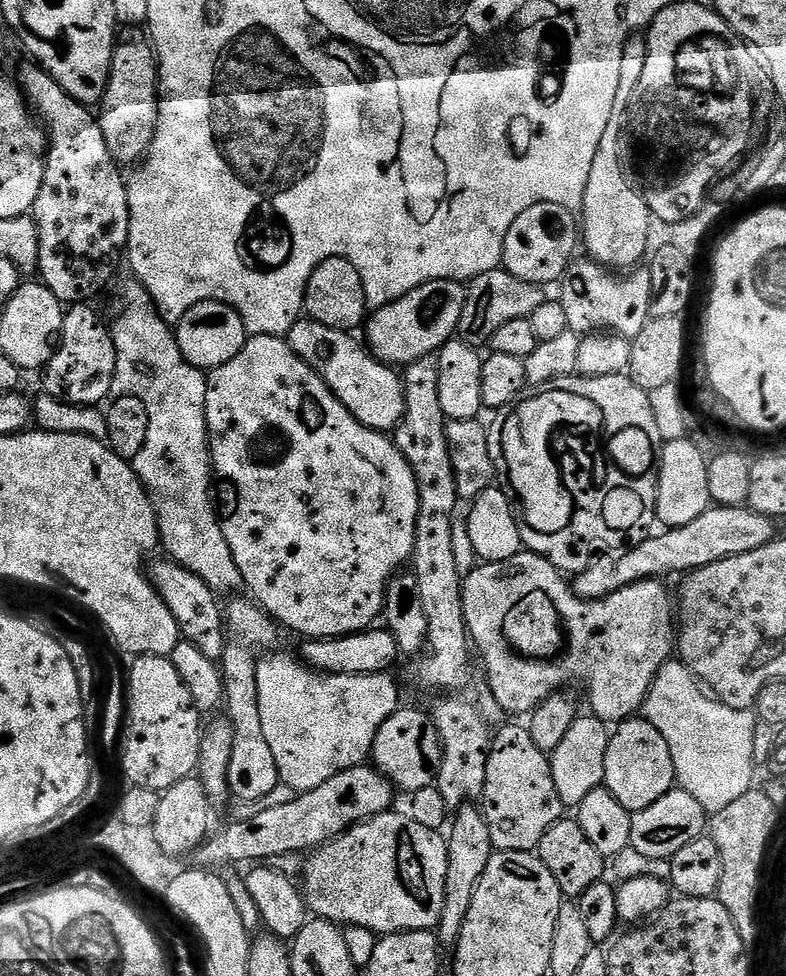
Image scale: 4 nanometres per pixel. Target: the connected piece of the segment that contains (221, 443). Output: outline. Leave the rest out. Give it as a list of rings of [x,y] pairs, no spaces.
[[[249,336],[238,358],[226,362],[226,366],[211,369],[207,378],[208,450],[212,453],[212,471],[218,485],[218,515],[226,546],[230,546],[230,554],[234,554],[234,562],[244,579],[244,588],[249,592],[247,595],[281,629],[289,628],[297,632],[300,638],[332,640],[335,636],[368,631],[381,619],[389,582],[411,561],[414,550],[414,534],[418,526],[418,482],[414,478],[414,470],[410,470],[410,462],[406,462],[391,435],[362,426],[362,422],[358,422],[358,418],[354,418],[354,414],[350,414],[350,410],[346,410],[346,406],[334,398],[326,382],[322,382],[322,378],[318,378],[318,374],[314,374],[314,370],[310,370],[310,366],[306,366],[298,354],[294,354],[287,339]]]

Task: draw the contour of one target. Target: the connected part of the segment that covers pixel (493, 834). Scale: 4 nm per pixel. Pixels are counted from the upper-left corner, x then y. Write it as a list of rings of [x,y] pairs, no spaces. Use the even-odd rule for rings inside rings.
[[[523,723],[508,724],[492,737],[482,811],[490,826],[490,842],[498,852],[535,853],[542,842],[542,834],[565,815],[564,803],[554,787],[549,753],[538,748]]]

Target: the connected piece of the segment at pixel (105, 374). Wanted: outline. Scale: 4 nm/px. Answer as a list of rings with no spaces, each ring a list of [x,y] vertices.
[[[91,303],[73,304],[64,313],[64,335],[60,338],[60,346],[52,355],[52,360],[47,368],[43,369],[43,391],[56,400],[67,404],[80,404],[84,408],[103,405],[107,396],[113,395],[112,383],[116,373],[116,347],[109,325],[104,325],[104,320],[92,309]]]

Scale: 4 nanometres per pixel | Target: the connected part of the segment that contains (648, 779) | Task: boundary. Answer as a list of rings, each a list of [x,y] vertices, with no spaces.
[[[633,718],[615,725],[608,737],[606,746],[606,774],[603,787],[607,788],[622,806],[633,814],[646,810],[646,806],[654,806],[662,794],[666,794],[676,784],[674,758],[670,758],[670,746],[666,746],[666,738],[650,726],[643,718]]]

